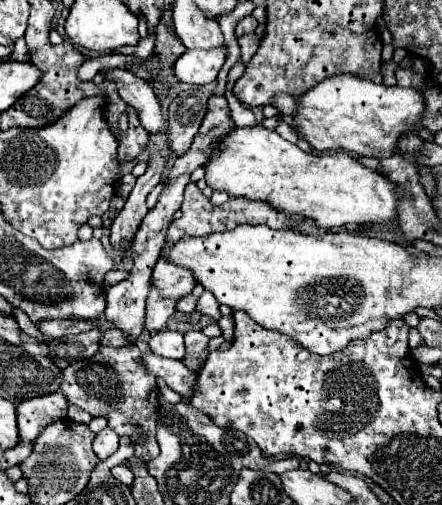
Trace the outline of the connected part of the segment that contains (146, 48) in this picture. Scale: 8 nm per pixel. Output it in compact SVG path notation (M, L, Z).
M147 35L139 41L139 45L135 47L123 47L119 49L117 53L123 53L123 55L133 55L133 57L141 57L141 59L149 59L153 55L153 47L155 47L155 37L153 35Z

